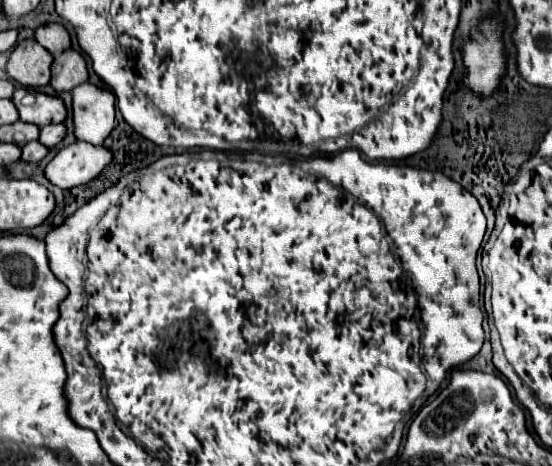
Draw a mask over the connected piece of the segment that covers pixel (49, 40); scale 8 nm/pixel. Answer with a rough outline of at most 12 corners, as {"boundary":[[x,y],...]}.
{"boundary":[[43,24],[35,40],[53,56],[71,48],[69,32],[57,24]]}

